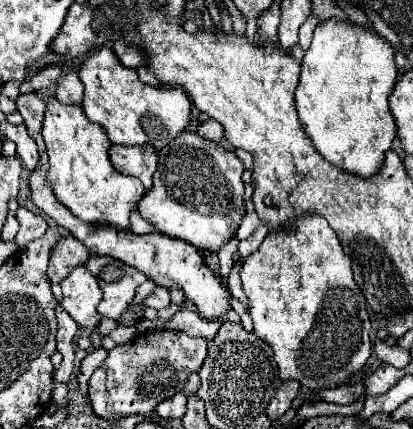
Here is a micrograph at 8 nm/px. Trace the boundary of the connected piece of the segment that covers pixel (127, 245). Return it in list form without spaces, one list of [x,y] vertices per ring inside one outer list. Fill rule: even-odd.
[[[35,92],[23,94],[17,98],[17,110],[21,112],[25,126],[29,130],[29,136],[37,142],[39,154],[41,154],[37,168],[31,172],[31,200],[35,202],[37,208],[41,208],[47,216],[51,216],[61,228],[69,230],[79,242],[83,242],[85,248],[89,250],[89,254],[113,256],[113,258],[123,260],[125,264],[137,268],[139,272],[143,272],[157,286],[163,286],[169,290],[171,288],[183,290],[187,302],[193,304],[203,318],[217,320],[231,308],[233,294],[231,294],[227,282],[223,282],[223,278],[205,264],[205,260],[203,260],[201,252],[197,252],[197,248],[189,248],[189,244],[181,244],[181,240],[169,240],[167,236],[161,236],[159,232],[139,236],[131,230],[119,230],[109,224],[85,224],[83,220],[77,220],[77,216],[73,216],[73,212],[69,212],[69,208],[63,208],[63,204],[53,196],[53,190],[49,188],[49,182],[45,178],[47,176],[47,150],[45,150],[45,142],[41,138],[45,100],[39,98]]]

